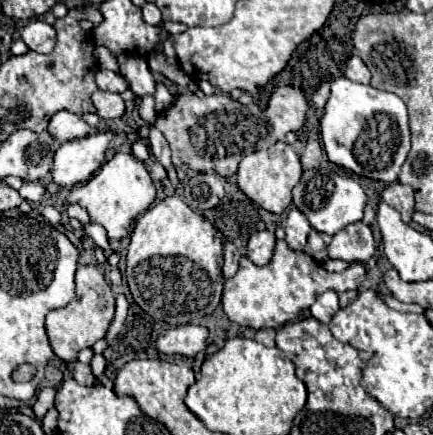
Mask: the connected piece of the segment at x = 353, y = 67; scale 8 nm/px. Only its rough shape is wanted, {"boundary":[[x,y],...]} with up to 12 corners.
{"boundary":[[358,55],[348,59],[344,75],[370,83],[370,71]]}

